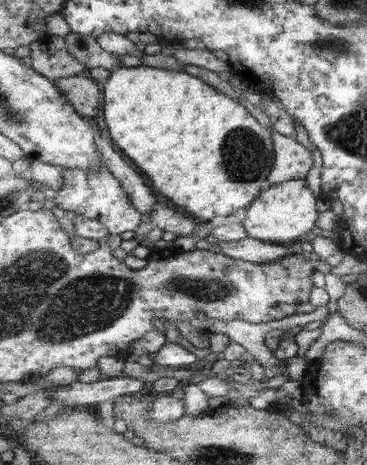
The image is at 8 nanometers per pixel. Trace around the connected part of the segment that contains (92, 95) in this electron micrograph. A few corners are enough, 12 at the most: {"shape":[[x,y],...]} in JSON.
{"shape":[[67,76],[55,84],[75,111],[95,120],[103,85],[85,76]]}

